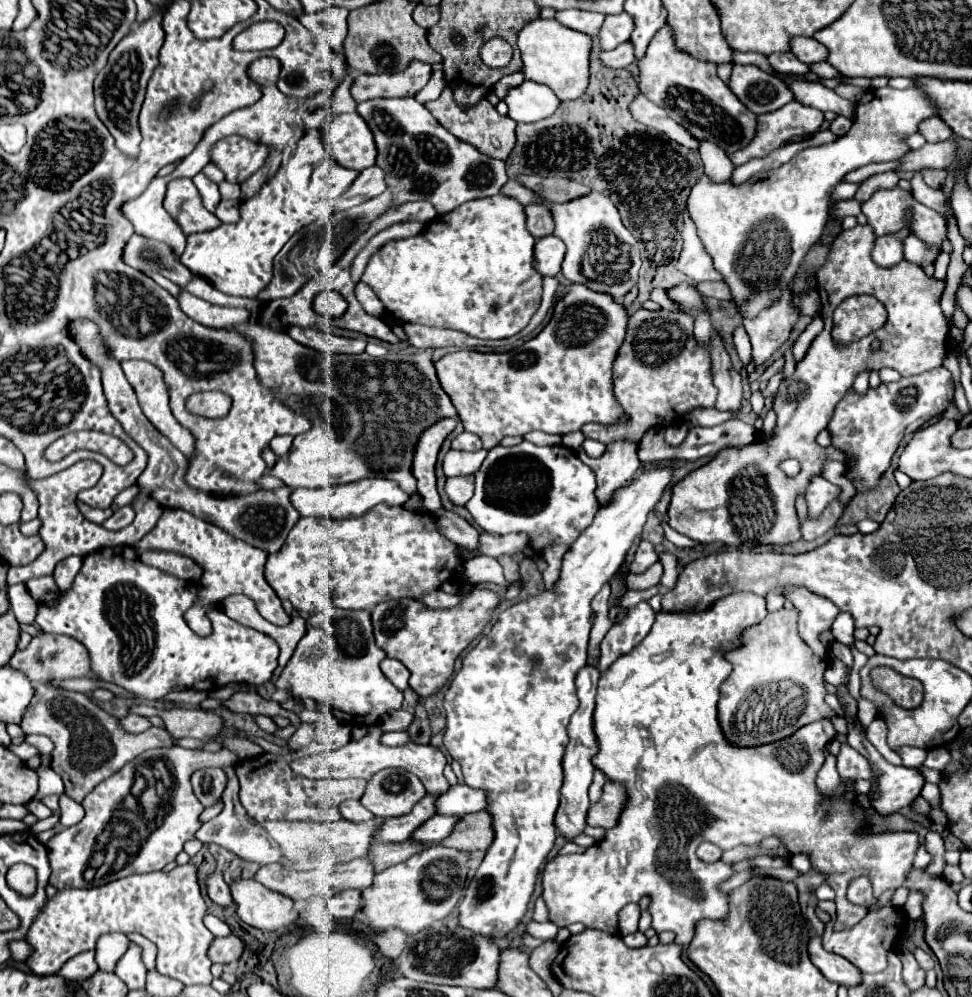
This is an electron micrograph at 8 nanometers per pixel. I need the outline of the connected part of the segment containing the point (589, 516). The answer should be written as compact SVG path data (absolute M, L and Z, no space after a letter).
M521 441L515 447L495 447L475 473L475 495L465 505L475 523L495 535L525 533L529 547L547 561L545 587L559 579L563 555L583 529L593 523L599 503L595 501L595 473L569 447L537 447Z

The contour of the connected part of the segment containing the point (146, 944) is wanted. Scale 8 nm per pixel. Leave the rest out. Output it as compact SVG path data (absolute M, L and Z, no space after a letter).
M131 933L127 937L129 937L131 943L135 943L135 945L141 947L141 959L143 959L147 971L153 971L155 969L155 953L157 953L155 945L149 939L145 939L143 935L137 935L137 933Z

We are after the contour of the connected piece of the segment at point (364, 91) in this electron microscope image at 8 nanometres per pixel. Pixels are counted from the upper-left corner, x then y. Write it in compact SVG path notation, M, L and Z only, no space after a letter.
M411 61L405 71L387 75L357 75L351 85L351 95L357 103L377 97L411 97L419 93L431 77L431 65Z

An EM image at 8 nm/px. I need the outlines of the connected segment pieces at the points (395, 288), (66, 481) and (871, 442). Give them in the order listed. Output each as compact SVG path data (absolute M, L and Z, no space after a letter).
M503 193L495 195L495 197L485 197L485 199L475 199L469 203L459 205L459 209L453 209L447 215L437 217L435 221L431 221L419 235L409 237L409 239L401 239L401 241L391 241L387 245L383 245L371 259L369 265L365 269L365 275L361 277L361 281L365 281L367 285L373 287L373 291L377 293L377 297L383 301L387 313L391 317L403 319L405 323L419 323L419 325L429 325L429 327L445 327L445 329L457 329L463 333L469 333L471 337L479 337L479 339L507 339L517 335L521 329L527 327L527 323L531 321L533 313L539 309L541 303L541 281L543 277L535 271L533 267L533 245L535 239L533 235L527 231L527 223L525 223L525 207L515 201L513 197L507 197Z
M79 461L71 467L67 467L65 471L51 475L43 481L35 481L29 479L31 489L37 491L39 495L39 521L41 521L41 529L39 529L39 537L45 543L45 557L37 557L31 565L25 567L11 567L9 575L7 575L7 583L15 585L33 577L43 577L43 575L51 575L53 567L57 565L57 561L61 561L61 557L69 557L69 555L83 555L89 553L91 549L101 549L101 547L117 547L117 545L129 545L141 541L159 521L163 509L159 509L159 505L155 505L155 501L151 501L147 495L138 495L134 498L132 507L135 511L135 521L127 528L121 531L107 531L103 525L91 523L87 521L77 509L75 509L75 491L81 489L89 489L93 487L101 477L101 465L95 461Z
M945 367L913 377L901 377L897 383L881 383L875 389L869 387L865 395L859 395L853 389L847 391L847 395L837 403L833 421L829 421L827 429L831 433L831 445L853 461L853 465L847 467L845 477L855 485L857 495L879 483L881 475L891 467L891 459L901 441L921 429L925 421L941 415L951 403L953 391L955 389L949 389L949 371Z

